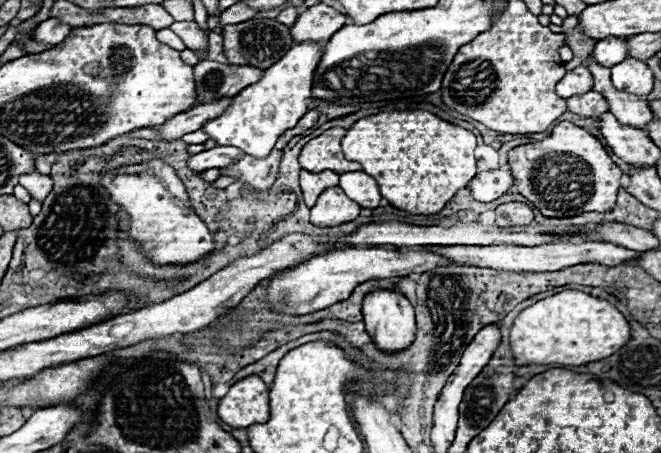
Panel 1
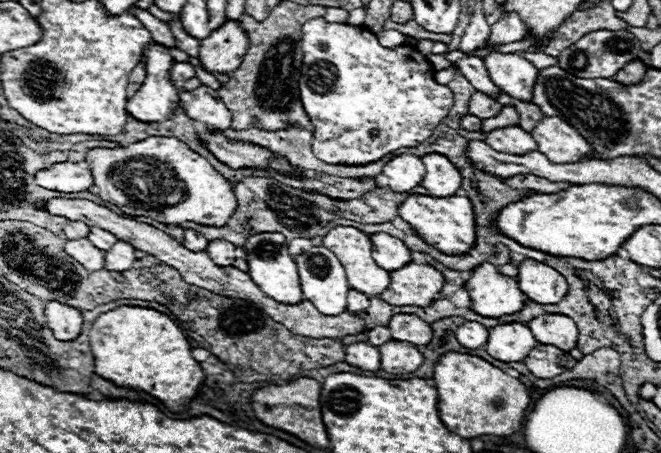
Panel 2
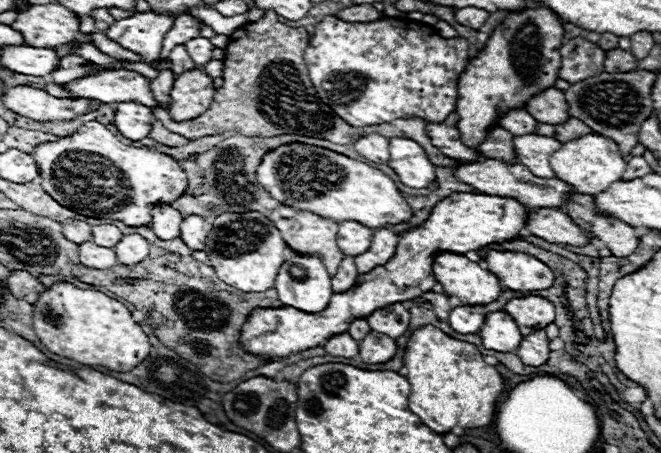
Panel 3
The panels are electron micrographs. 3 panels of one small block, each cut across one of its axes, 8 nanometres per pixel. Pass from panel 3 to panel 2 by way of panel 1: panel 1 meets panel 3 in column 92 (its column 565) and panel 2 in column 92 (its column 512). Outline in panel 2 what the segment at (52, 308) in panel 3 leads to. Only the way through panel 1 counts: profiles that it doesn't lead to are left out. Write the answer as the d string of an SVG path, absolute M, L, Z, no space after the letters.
M120 306L116 310L104 312L94 320L92 328L88 330L88 338L90 338L90 350L94 354L94 366L96 366L98 376L112 380L118 386L138 388L138 390L158 398L174 412L182 410L184 404L194 398L198 384L202 384L202 372L198 372L198 362L190 356L188 338L166 314L162 314L154 308Z

